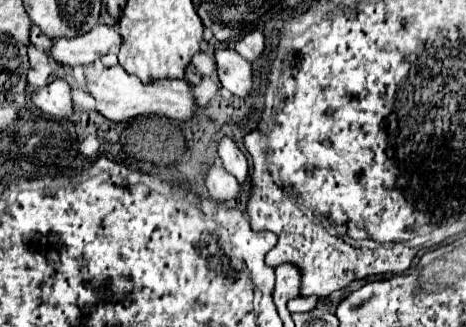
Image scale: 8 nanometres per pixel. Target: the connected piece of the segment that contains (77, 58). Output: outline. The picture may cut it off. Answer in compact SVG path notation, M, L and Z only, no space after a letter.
M101 23L95 29L91 29L91 33L85 33L73 39L61 37L53 41L51 57L71 67L87 65L107 55L111 47L121 47L121 43L123 43L123 37L119 33L119 27Z

